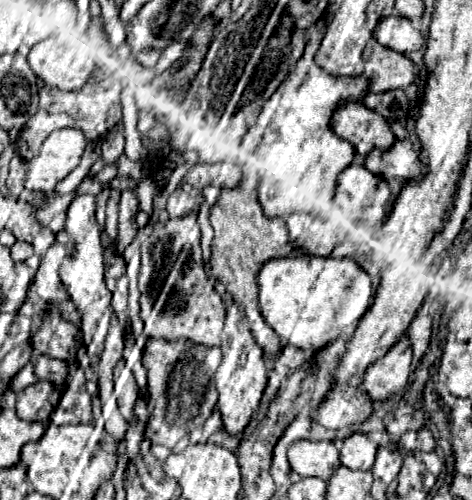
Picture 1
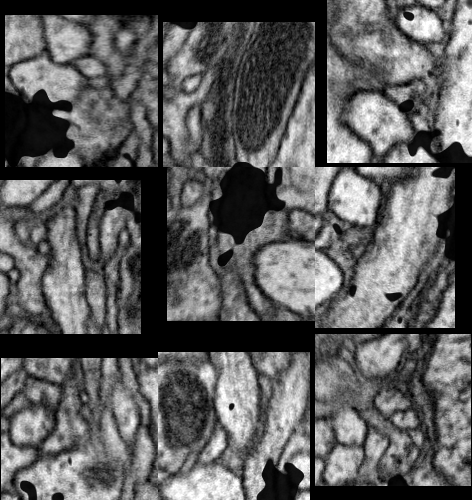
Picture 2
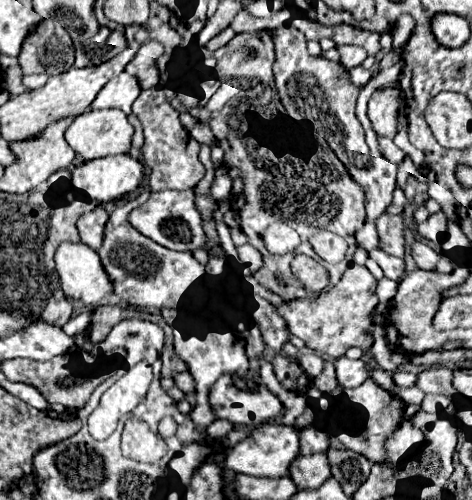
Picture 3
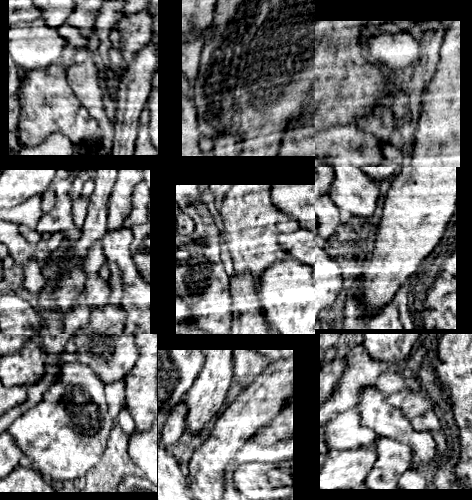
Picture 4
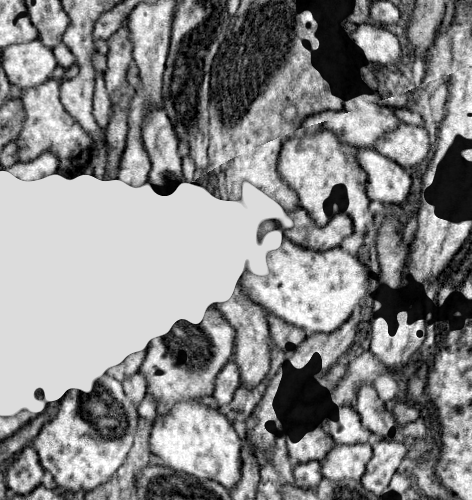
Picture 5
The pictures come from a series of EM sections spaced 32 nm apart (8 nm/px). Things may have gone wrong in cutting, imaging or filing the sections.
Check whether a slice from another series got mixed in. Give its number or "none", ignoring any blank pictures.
3

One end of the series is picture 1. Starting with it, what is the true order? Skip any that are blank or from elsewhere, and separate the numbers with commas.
1, 2, 4, 5

